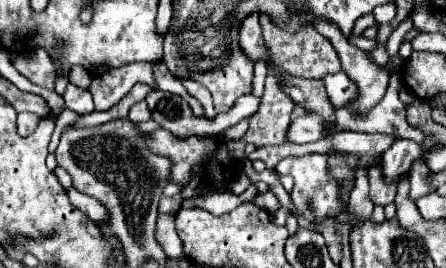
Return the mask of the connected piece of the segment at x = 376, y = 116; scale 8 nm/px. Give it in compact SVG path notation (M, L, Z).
M392 74L390 88L382 102L368 112L366 116L356 116L346 108L336 108L336 128L334 130L356 130L356 132L382 132L398 138L414 140L416 144L424 144L424 132L420 128L412 128L406 122L406 108L398 98L398 90L402 88L400 74Z

